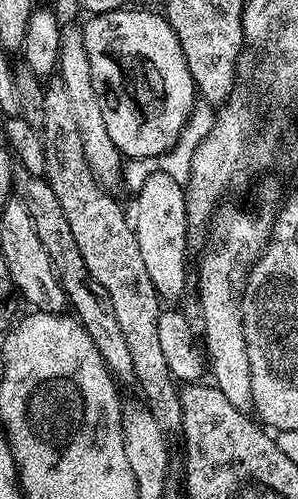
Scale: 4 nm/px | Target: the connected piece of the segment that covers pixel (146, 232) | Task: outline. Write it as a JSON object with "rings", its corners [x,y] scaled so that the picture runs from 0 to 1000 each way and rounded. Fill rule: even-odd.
{"rings":[[[567,347],[503,349],[460,383],[463,423],[443,429],[450,471],[470,489],[470,513],[510,553],[530,595],[584,609],[624,581],[624,385]]]}

